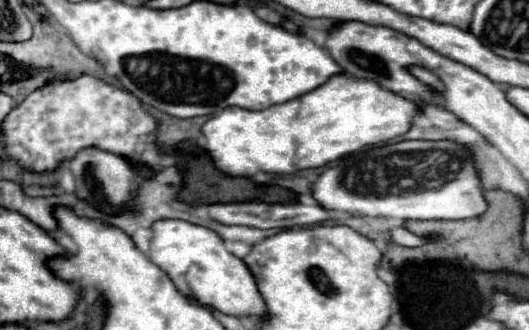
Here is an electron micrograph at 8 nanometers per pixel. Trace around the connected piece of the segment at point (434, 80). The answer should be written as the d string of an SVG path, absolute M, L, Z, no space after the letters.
M411 67L411 73L421 81L421 83L425 83L425 85L431 85L431 87L435 87L435 89L443 89L443 85L441 85L441 81L439 81L439 77L437 75L433 75L431 71L427 71L427 69L423 69L423 67Z

